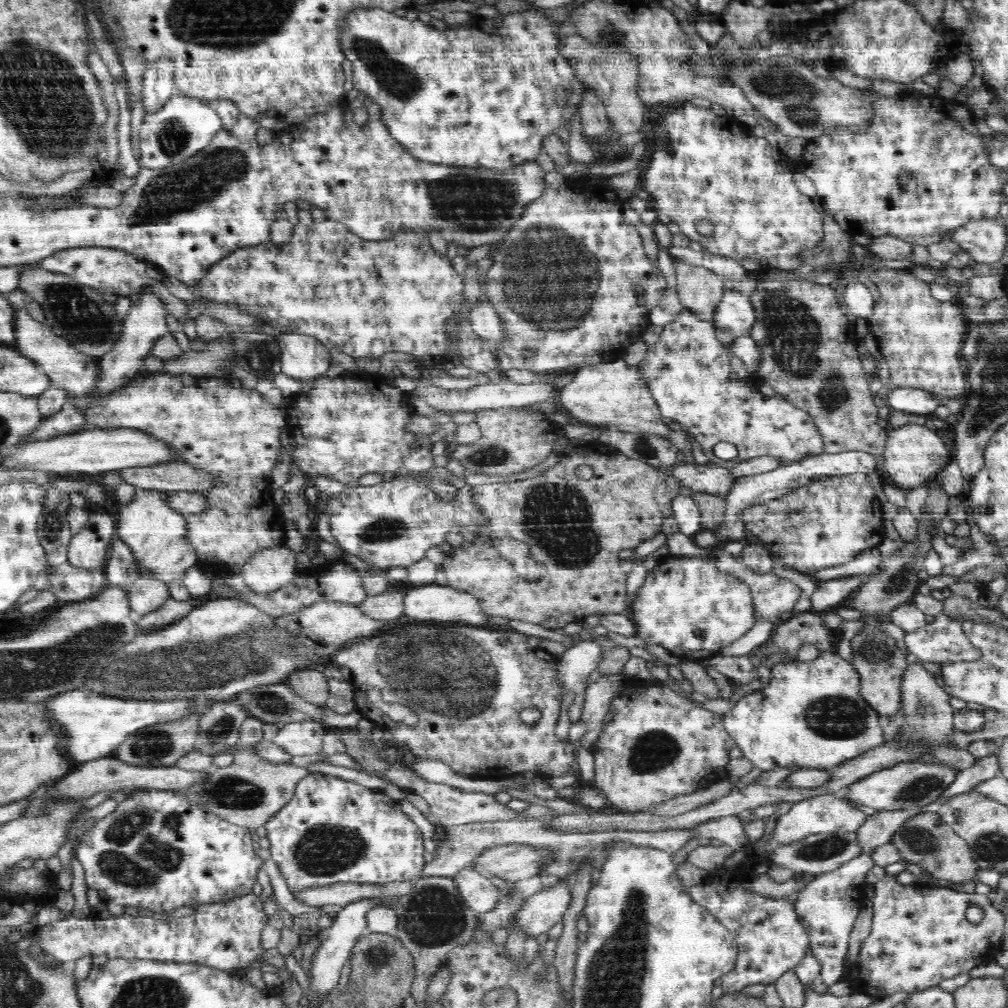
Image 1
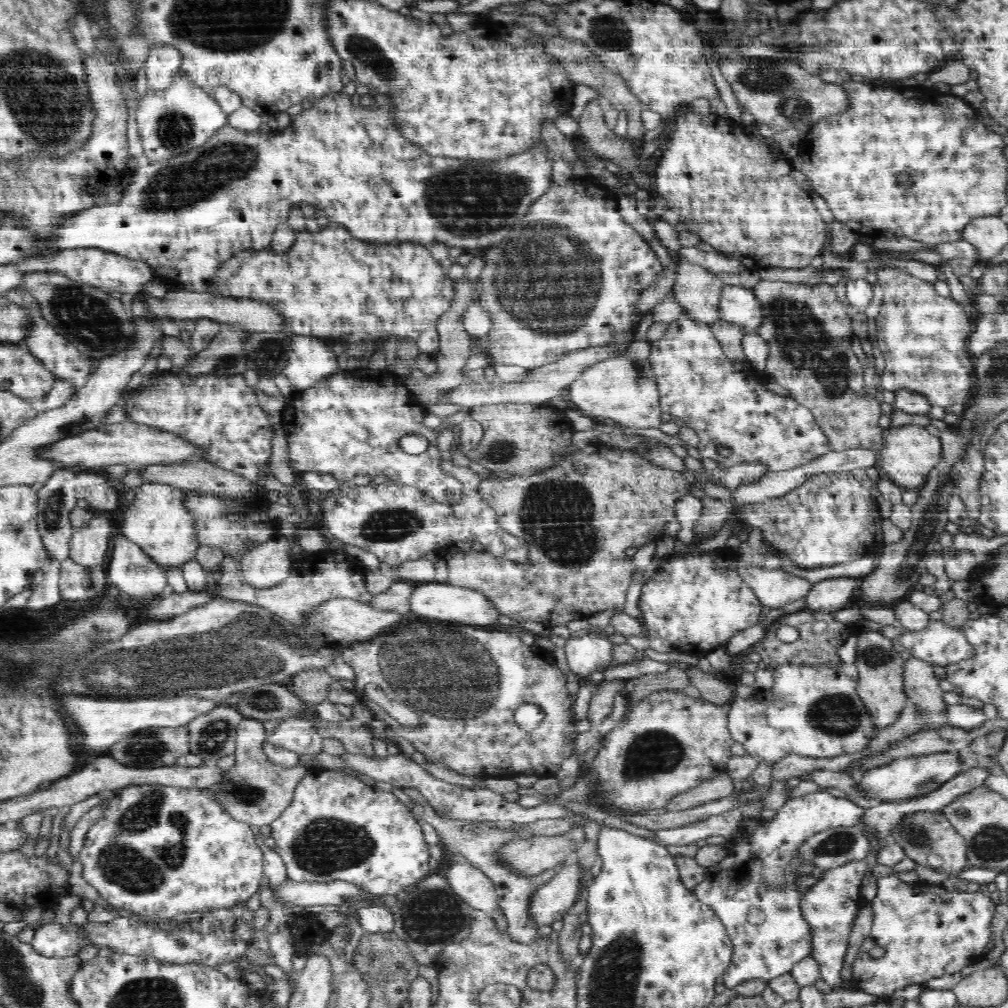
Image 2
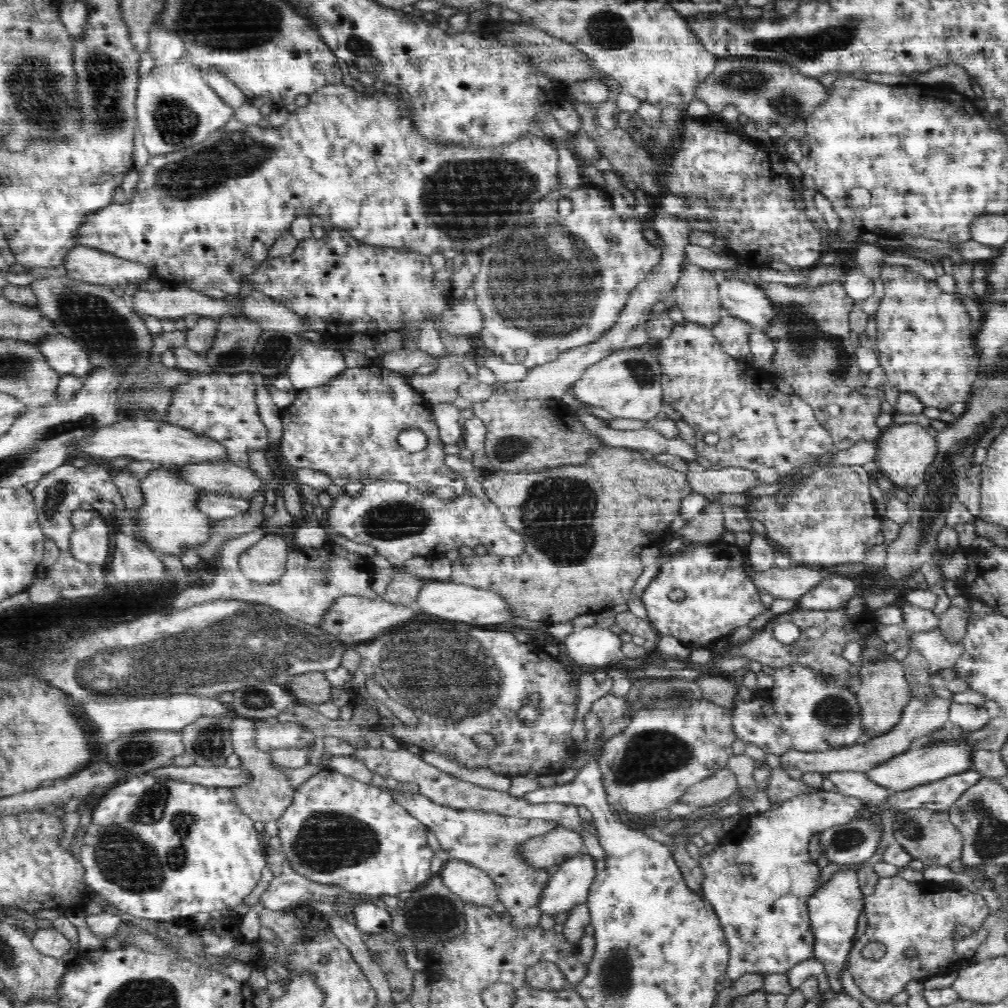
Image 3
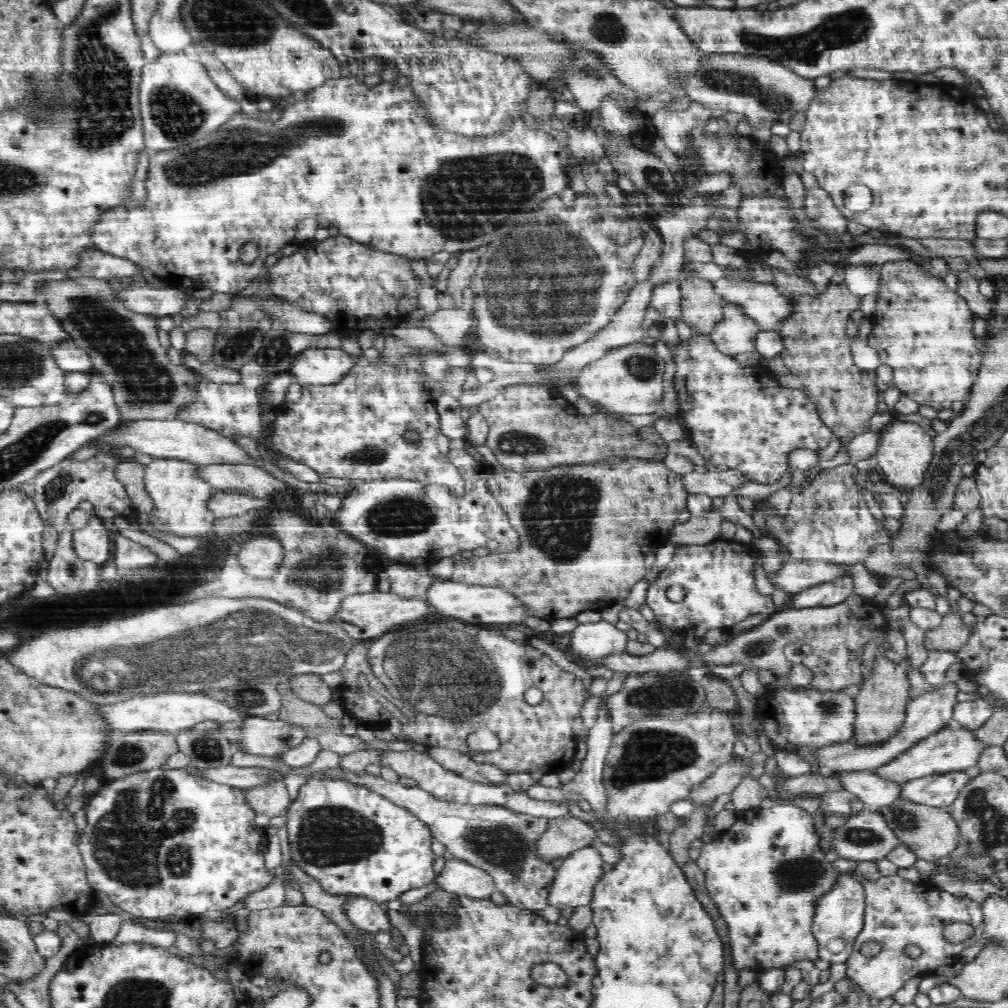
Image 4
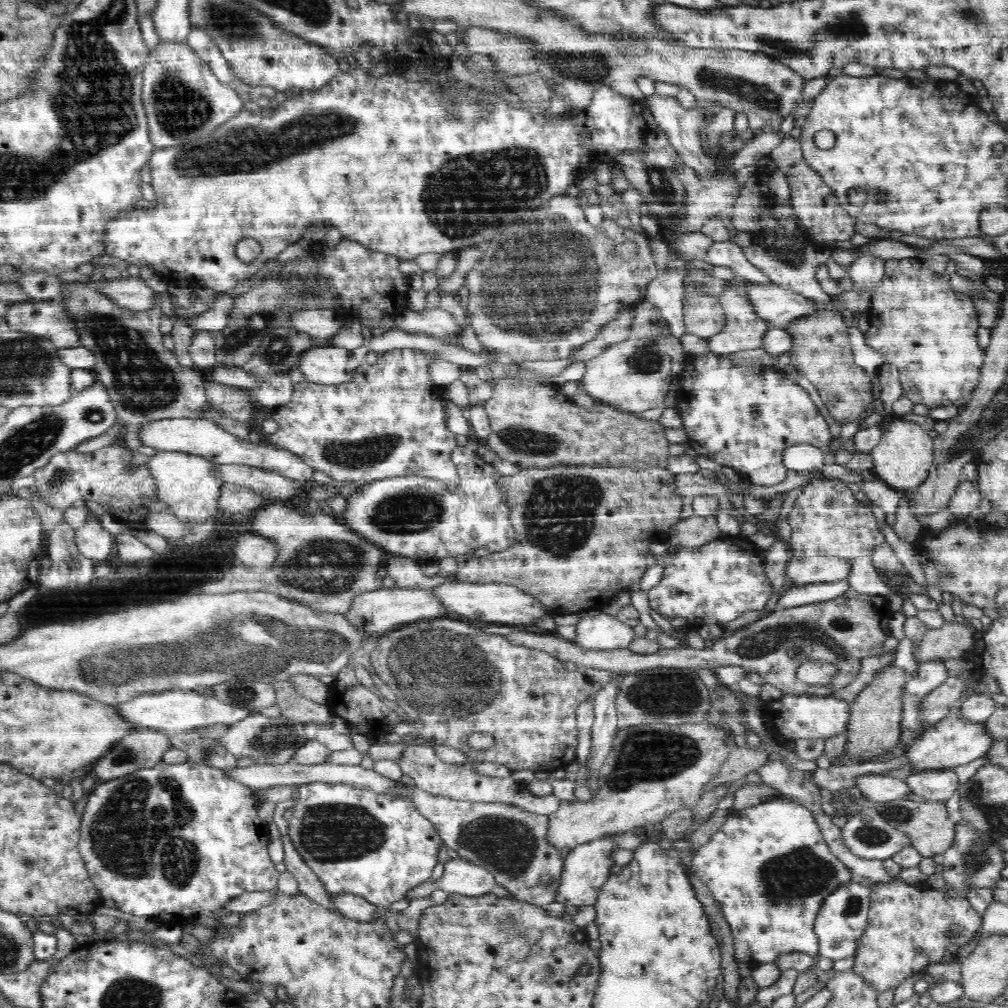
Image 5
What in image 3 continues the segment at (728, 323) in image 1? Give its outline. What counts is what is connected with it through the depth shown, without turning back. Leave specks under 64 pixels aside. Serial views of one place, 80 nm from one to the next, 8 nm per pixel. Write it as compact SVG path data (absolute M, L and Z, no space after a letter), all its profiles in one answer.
M738 279L720 280L719 298L728 315L750 323L752 330L766 332L776 311L764 289L756 284L746 284Z

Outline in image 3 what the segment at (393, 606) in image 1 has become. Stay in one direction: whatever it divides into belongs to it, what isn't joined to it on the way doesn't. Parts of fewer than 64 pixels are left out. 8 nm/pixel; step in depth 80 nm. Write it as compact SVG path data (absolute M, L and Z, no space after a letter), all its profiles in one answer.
M398 568L397 572L394 572L392 582L388 585L386 592L380 597L392 604L411 606L414 605L417 594L426 582L426 579L400 571L400 568Z

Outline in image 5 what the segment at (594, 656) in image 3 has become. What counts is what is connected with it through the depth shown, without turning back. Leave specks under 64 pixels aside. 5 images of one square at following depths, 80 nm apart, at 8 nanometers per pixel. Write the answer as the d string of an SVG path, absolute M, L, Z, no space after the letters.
M601 611L595 617L582 617L576 625L575 643L588 650L626 649L633 640L633 628L626 625L618 615L614 617Z

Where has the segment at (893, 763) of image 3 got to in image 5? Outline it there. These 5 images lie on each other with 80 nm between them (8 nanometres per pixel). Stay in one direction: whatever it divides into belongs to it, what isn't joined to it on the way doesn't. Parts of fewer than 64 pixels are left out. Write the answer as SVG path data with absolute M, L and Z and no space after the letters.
M959 703L950 708L950 714L938 721L934 727L924 731L922 737L907 748L908 761L912 763L913 774L925 771L942 771L955 769L958 766L968 764L978 758L984 757L988 749L992 748L994 739L986 734L983 722L970 722L959 715Z

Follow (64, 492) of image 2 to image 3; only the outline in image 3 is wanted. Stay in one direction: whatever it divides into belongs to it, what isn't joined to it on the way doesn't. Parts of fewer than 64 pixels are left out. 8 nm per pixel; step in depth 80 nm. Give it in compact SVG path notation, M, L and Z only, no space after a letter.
M69 461L44 474L31 493L45 540L51 540L61 553L69 550L69 538L74 532L70 516L82 502L92 504L94 510L102 514L108 514L114 509L124 509L124 501L112 481L113 474L114 471L108 467L107 463L93 461L89 461L82 468L74 467Z

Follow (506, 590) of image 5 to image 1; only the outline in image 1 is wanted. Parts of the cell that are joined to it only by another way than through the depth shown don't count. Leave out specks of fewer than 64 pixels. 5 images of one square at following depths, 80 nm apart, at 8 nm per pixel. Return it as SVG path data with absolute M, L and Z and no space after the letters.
M435 583L407 590L403 614L418 620L462 620L474 626L484 624L488 618L471 594Z

